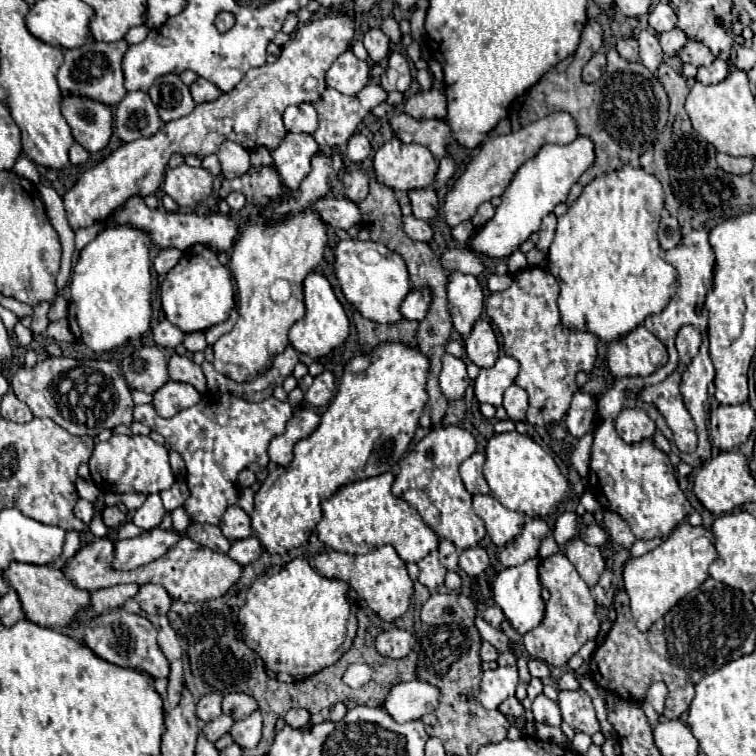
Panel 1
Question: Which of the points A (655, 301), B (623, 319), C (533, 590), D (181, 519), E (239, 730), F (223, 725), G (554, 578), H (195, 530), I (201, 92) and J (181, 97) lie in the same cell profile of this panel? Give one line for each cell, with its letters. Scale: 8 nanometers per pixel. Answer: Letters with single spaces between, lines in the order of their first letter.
A B
C
D
E
F
G
H
I
J

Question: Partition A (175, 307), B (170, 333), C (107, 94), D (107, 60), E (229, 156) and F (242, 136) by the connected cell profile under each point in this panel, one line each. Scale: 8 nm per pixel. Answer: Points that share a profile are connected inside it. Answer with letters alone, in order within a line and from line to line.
A
B
C D
E
F

